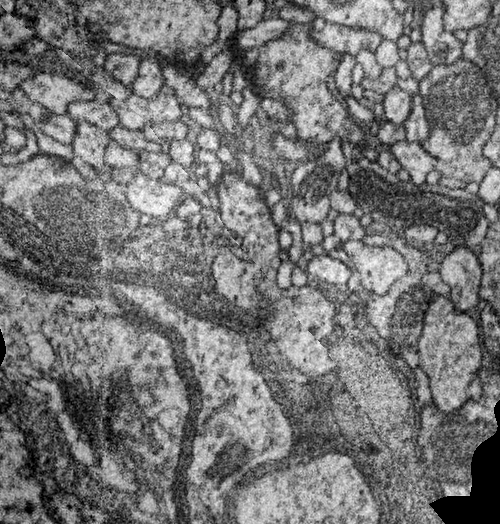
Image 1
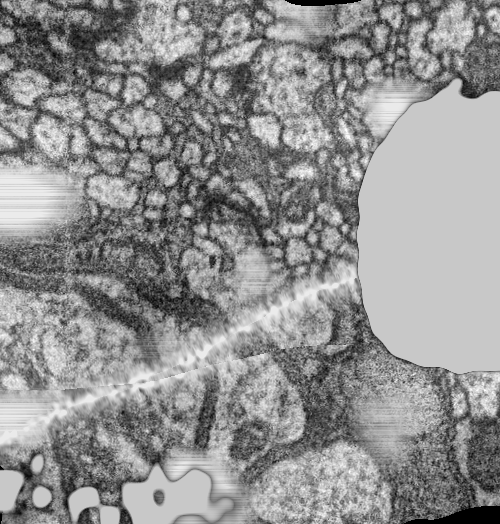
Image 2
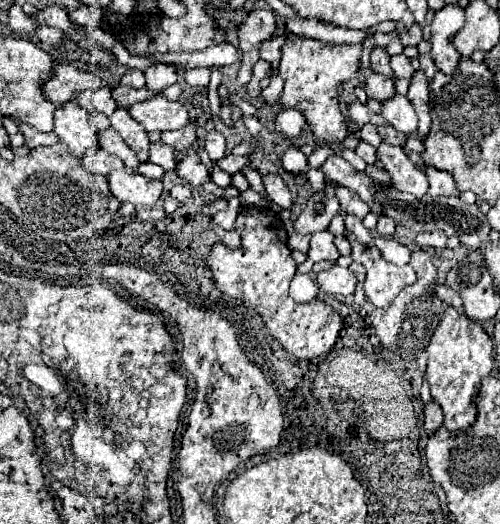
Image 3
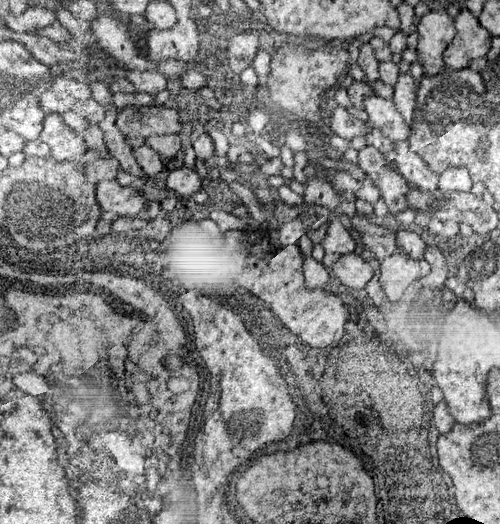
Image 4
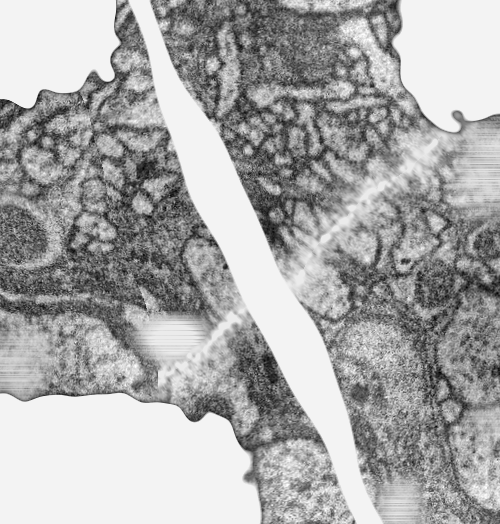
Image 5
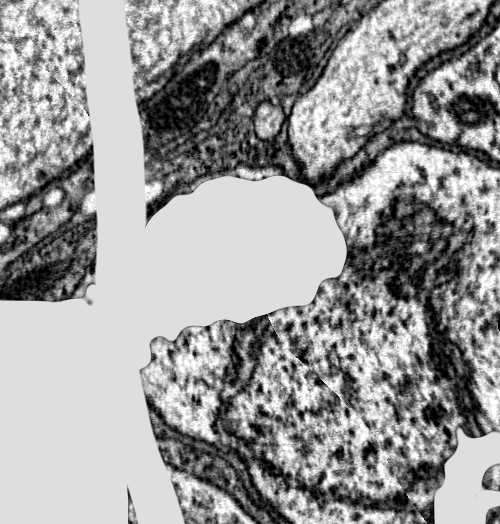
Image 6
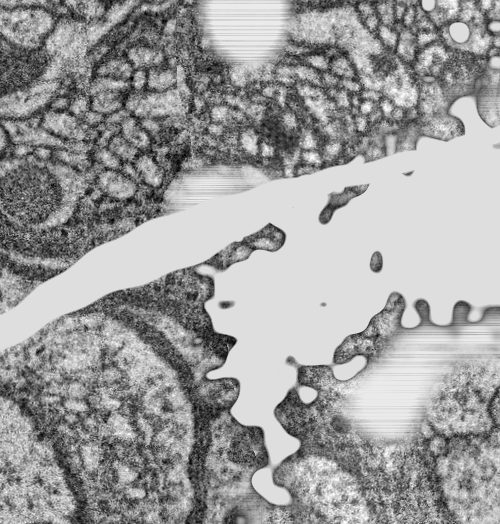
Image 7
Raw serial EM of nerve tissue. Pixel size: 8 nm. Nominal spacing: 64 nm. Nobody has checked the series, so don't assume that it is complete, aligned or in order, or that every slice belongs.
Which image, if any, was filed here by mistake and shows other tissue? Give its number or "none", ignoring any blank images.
6

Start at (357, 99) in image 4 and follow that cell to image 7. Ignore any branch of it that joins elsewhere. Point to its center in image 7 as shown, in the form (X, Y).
(341, 66)

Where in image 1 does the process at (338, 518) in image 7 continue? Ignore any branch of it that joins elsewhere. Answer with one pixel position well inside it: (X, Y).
(295, 512)

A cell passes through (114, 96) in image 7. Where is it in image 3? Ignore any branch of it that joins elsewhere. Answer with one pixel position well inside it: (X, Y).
(103, 101)

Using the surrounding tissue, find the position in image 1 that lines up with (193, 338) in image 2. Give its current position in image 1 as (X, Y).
(226, 340)

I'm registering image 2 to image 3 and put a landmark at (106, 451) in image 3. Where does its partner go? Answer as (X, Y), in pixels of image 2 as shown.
(131, 446)

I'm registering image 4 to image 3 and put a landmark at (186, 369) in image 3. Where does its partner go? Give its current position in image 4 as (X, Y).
(198, 360)

